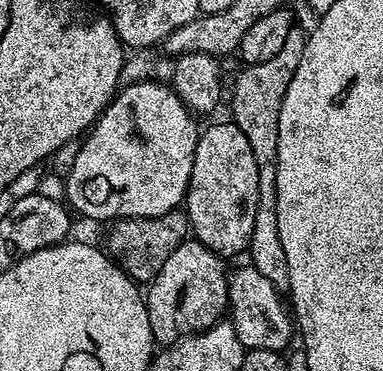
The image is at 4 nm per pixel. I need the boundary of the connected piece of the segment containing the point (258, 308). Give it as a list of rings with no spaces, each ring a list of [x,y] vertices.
[[[253,266],[238,268],[229,273],[230,302],[228,305],[228,320],[233,324],[240,342],[246,349],[272,350],[285,353],[290,339],[295,339],[296,324],[292,319],[291,309],[284,299],[283,293],[260,270]]]

